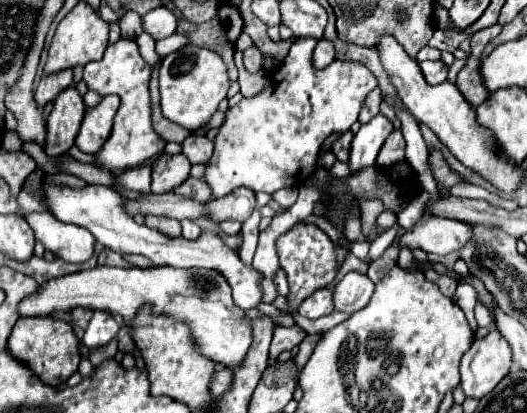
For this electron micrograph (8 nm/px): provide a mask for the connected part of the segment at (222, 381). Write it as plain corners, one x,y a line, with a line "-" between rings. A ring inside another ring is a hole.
224,368
224,370
220,370
220,372
216,372
214,374
214,378
212,378
212,396
222,396
226,390
230,390
230,386
232,386
232,372
228,370
228,368

